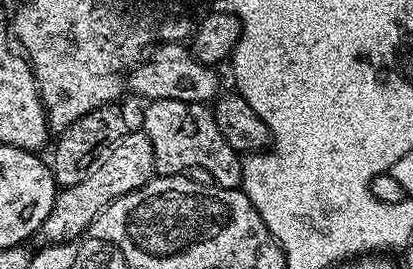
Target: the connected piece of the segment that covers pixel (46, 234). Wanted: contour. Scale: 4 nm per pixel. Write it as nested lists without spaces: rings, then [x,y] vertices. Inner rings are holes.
[[[128,132],[123,141],[96,165],[95,170],[89,172],[85,180],[81,180],[81,184],[64,186],[56,193],[53,208],[49,208],[49,216],[45,216],[45,220],[35,231],[34,241],[39,241],[38,245],[44,247],[80,238],[110,202],[116,202],[121,196],[141,189],[151,181],[155,173],[153,144],[149,136],[142,132]]]

